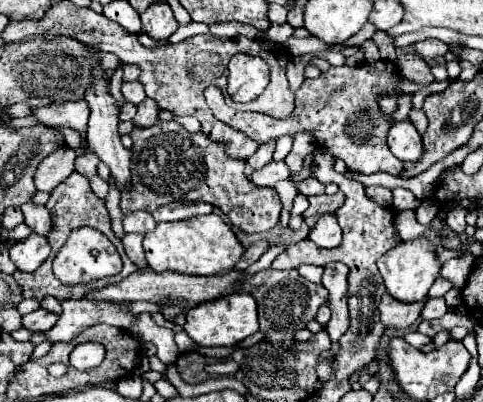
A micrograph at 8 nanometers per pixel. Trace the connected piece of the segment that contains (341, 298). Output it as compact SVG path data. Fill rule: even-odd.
M343 263L325 265L323 285L329 291L327 305L331 309L331 321L325 325L331 341L339 341L339 337L347 331L349 311L347 311L347 275L349 269Z

